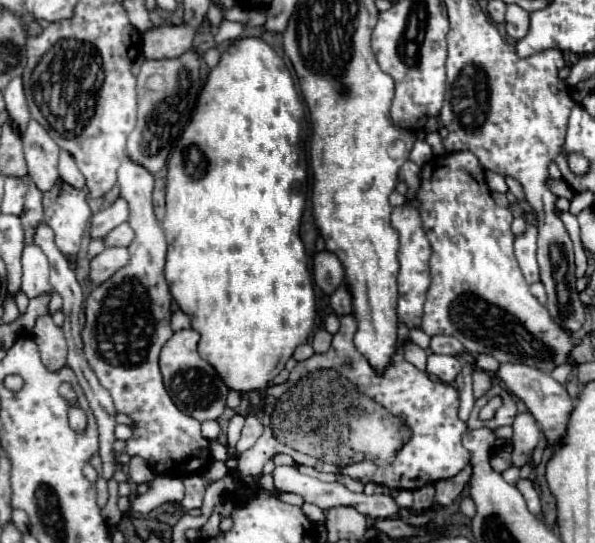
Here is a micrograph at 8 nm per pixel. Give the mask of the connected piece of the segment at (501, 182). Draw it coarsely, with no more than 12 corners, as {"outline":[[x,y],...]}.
{"outline":[[487,172],[491,192],[507,192],[501,174]]}

